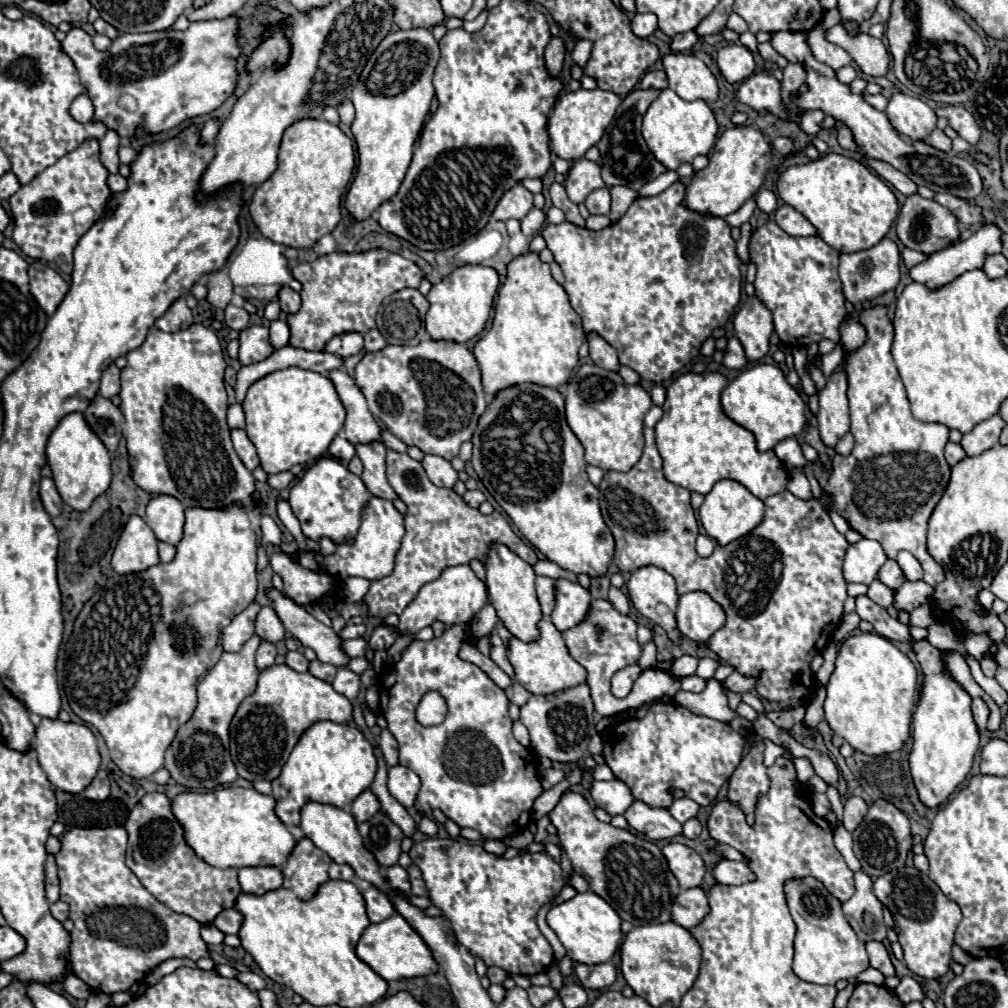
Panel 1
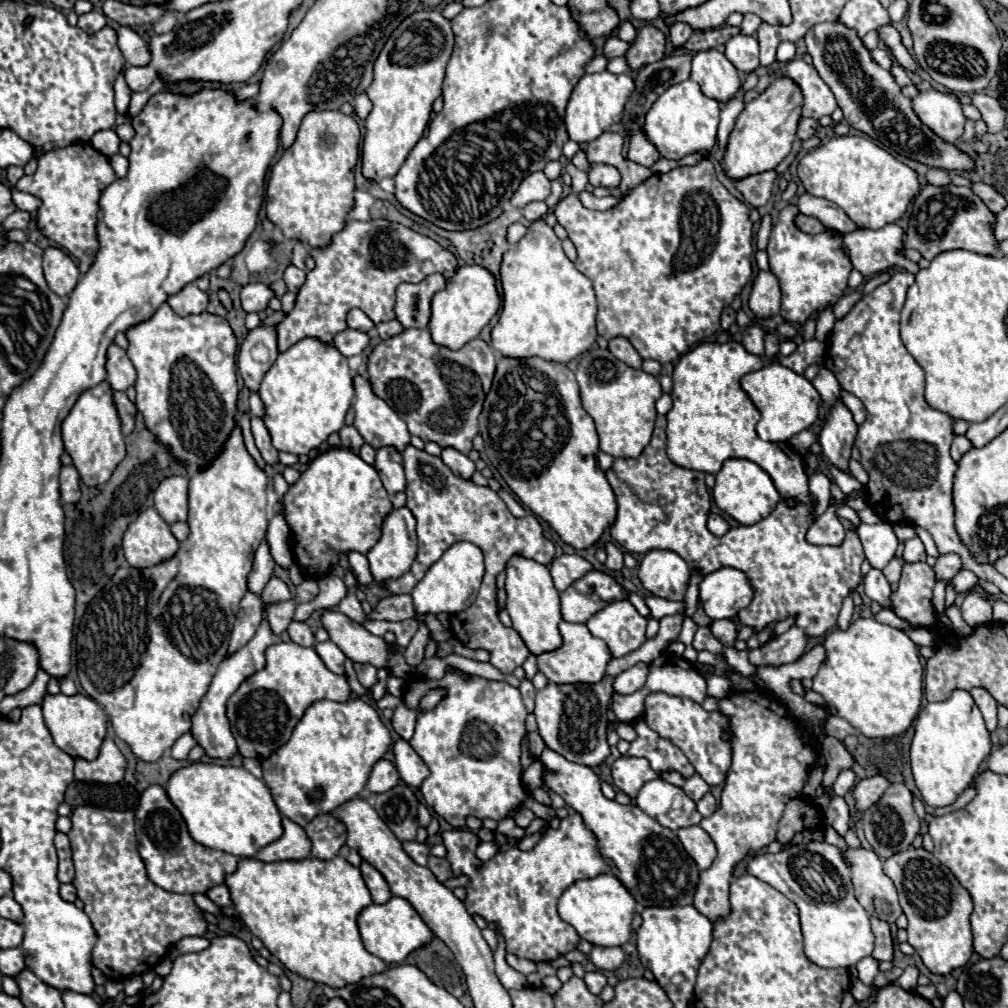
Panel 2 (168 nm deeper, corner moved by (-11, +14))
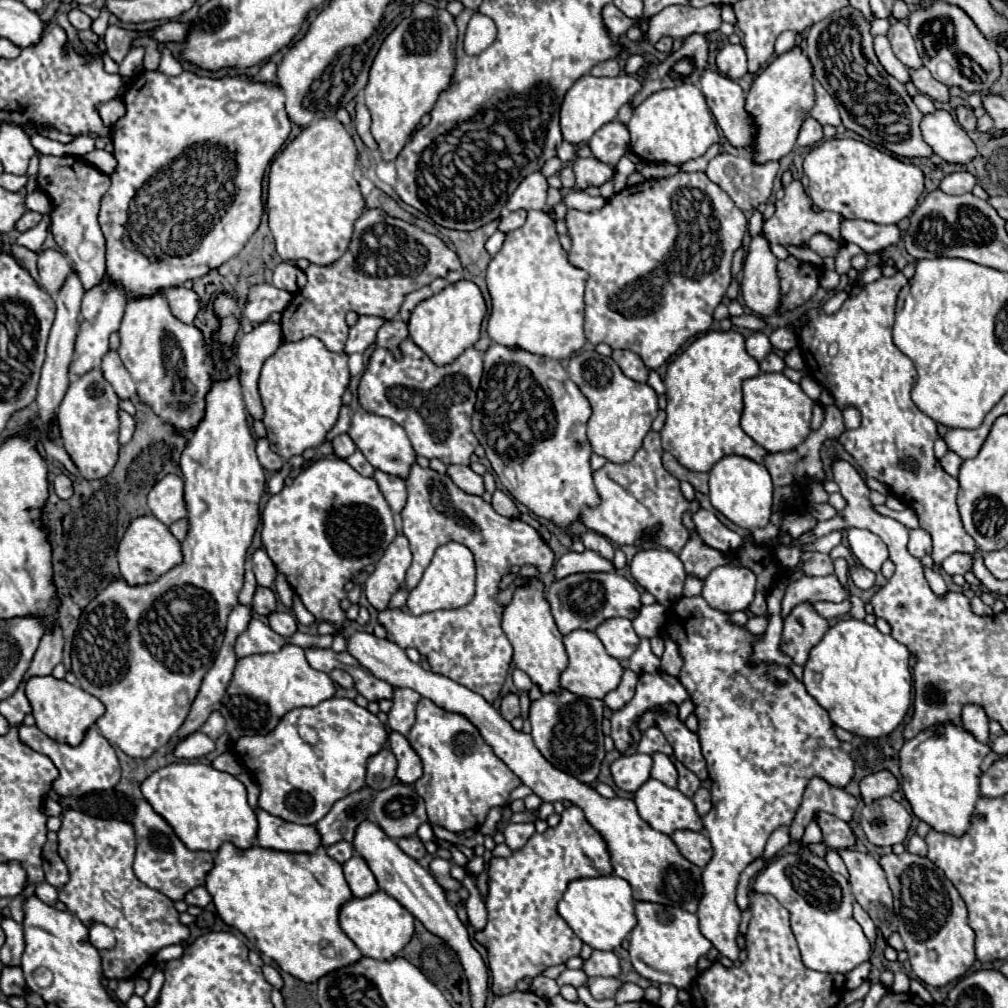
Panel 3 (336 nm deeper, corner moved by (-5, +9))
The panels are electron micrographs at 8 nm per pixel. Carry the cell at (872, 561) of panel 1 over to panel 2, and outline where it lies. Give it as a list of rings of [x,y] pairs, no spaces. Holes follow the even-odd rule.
[[[887,522],[859,524],[857,536],[859,536],[865,556],[873,568],[885,568],[889,564],[889,560],[895,556],[899,540],[897,540],[891,524],[887,524]]]

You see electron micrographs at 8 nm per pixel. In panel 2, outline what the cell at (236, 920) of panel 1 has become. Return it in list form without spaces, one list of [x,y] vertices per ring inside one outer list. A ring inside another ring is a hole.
[[[223,884],[209,888],[205,896],[207,896],[213,904],[217,904],[217,906],[231,906],[231,898],[229,898],[227,886],[223,886]]]

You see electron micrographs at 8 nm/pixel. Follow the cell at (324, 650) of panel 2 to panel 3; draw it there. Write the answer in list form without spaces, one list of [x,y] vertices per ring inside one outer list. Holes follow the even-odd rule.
[[[333,669],[333,671],[329,673],[329,677],[331,677],[337,685],[341,685],[341,687],[345,687],[345,689],[351,689],[351,687],[353,687],[353,679],[351,679],[349,673],[345,673],[345,671]]]

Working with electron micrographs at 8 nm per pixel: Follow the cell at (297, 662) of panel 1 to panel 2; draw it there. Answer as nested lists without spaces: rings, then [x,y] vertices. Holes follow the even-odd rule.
[[[293,620],[293,622],[289,624],[289,628],[287,628],[287,634],[289,634],[289,638],[291,638],[295,644],[299,644],[299,646],[313,646],[313,644],[315,644],[313,632],[311,632],[311,628],[309,628],[305,622]]]

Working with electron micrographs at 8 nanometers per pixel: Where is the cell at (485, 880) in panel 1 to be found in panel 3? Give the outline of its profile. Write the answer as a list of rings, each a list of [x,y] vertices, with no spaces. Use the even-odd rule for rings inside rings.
[[[575,805],[561,813],[561,823],[549,827],[545,833],[535,833],[527,845],[515,851],[511,857],[493,857],[489,861],[489,897],[487,911],[491,919],[491,937],[475,937],[489,951],[489,971],[493,979],[493,993],[503,995],[515,991],[515,983],[525,977],[537,977],[543,969],[551,965],[561,965],[569,957],[579,955],[583,941],[571,931],[571,927],[557,913],[557,903],[563,897],[567,885],[575,879],[585,877],[605,877],[613,871],[609,861],[609,851],[603,837],[587,823],[583,811]]]

